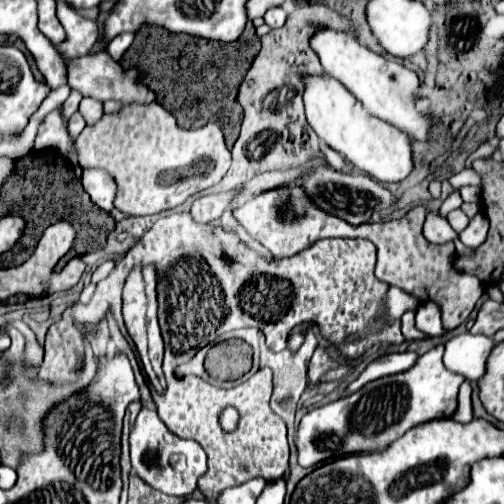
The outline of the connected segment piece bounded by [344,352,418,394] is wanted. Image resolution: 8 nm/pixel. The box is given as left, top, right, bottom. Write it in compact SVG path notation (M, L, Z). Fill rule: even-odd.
M392 352L392 354L380 356L374 362L370 362L366 366L366 370L354 382L350 382L346 386L344 394L352 394L352 392L360 390L364 384L368 384L368 382L372 382L376 378L390 376L390 374L396 374L396 372L404 372L410 366L414 366L416 358L418 358L418 354L414 354L414 352Z

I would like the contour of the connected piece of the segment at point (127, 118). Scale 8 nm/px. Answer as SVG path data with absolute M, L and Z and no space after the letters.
M158 102L148 106L126 104L120 114L102 116L96 124L86 126L74 144L80 166L94 166L110 172L110 176L116 180L114 206L128 216L148 216L176 208L190 196L216 186L230 168L230 150L226 148L222 130L216 124L210 122L198 130L184 130Z

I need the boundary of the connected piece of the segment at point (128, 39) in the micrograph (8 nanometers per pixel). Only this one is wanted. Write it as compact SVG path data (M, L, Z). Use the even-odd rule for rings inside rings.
M120 34L120 36L116 36L116 38L108 44L106 52L108 52L114 60L120 60L122 54L124 54L124 52L128 50L128 46L132 44L132 40L134 40L134 34Z

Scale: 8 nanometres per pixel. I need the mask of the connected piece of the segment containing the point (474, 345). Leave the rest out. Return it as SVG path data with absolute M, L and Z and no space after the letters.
M470 332L458 334L446 342L444 366L466 380L476 382L484 374L486 358L494 342L488 336L472 336Z

